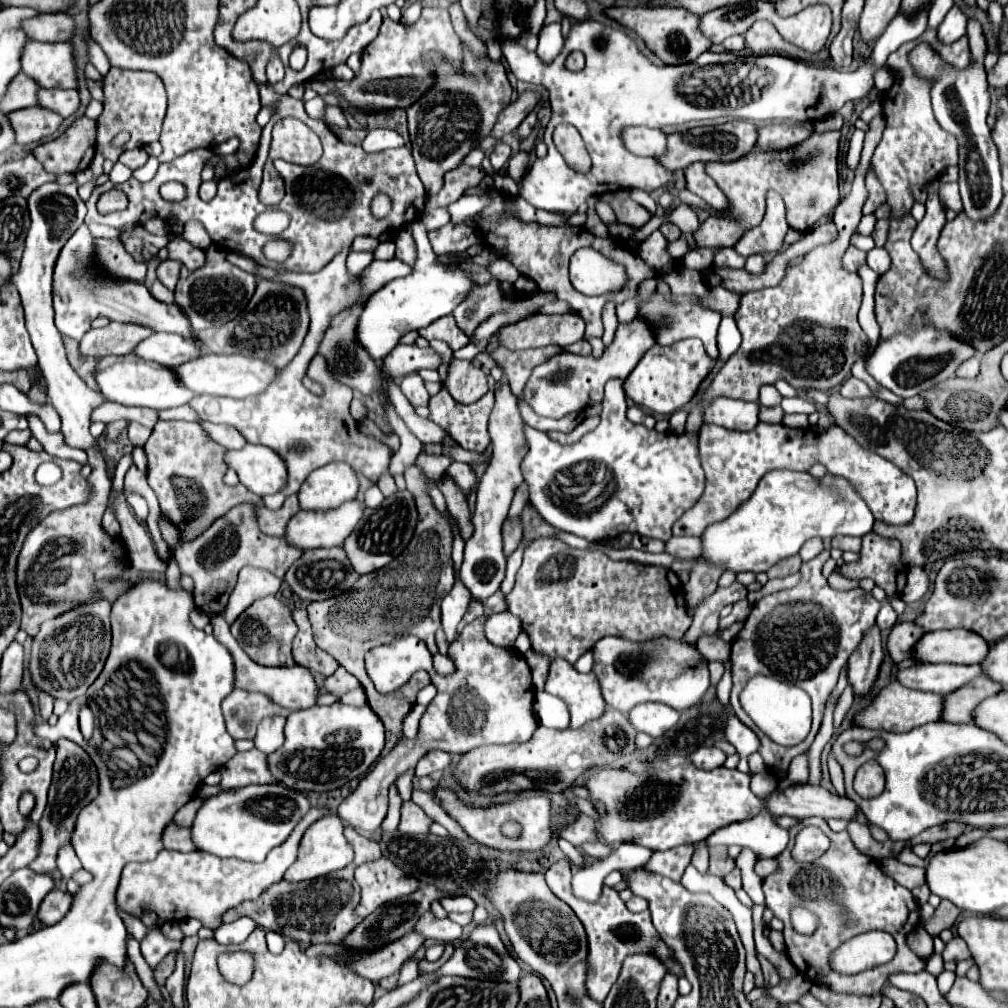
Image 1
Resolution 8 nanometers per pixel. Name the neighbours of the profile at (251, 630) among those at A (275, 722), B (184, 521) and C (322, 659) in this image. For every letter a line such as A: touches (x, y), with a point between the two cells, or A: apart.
A: apart
B: apart
C: touches (294, 636)

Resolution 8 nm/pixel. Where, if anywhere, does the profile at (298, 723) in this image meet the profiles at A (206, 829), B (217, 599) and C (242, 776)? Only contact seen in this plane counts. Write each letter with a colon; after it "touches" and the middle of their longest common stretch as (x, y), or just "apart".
A: touches (291, 788)
B: apart
C: touches (269, 769)

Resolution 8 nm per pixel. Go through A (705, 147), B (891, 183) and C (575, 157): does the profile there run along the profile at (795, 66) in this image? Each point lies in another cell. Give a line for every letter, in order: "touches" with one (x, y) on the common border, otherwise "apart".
A: touches (661, 165)
B: touches (902, 45)
C: touches (561, 153)

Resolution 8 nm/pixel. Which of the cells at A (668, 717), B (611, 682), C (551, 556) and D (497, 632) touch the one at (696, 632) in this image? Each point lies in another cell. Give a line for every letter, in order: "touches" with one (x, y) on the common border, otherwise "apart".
A: apart
B: touches (688, 643)
C: touches (688, 628)
D: apart

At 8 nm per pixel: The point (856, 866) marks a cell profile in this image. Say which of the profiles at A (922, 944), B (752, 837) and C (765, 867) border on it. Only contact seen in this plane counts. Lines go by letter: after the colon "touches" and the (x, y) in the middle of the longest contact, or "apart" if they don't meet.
A: touches (909, 945)
B: touches (786, 846)
C: touches (774, 870)

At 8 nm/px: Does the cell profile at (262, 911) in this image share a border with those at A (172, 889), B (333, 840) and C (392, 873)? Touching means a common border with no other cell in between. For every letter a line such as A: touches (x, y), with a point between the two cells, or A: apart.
A: touches (248, 900)
B: touches (334, 870)
C: touches (359, 885)

